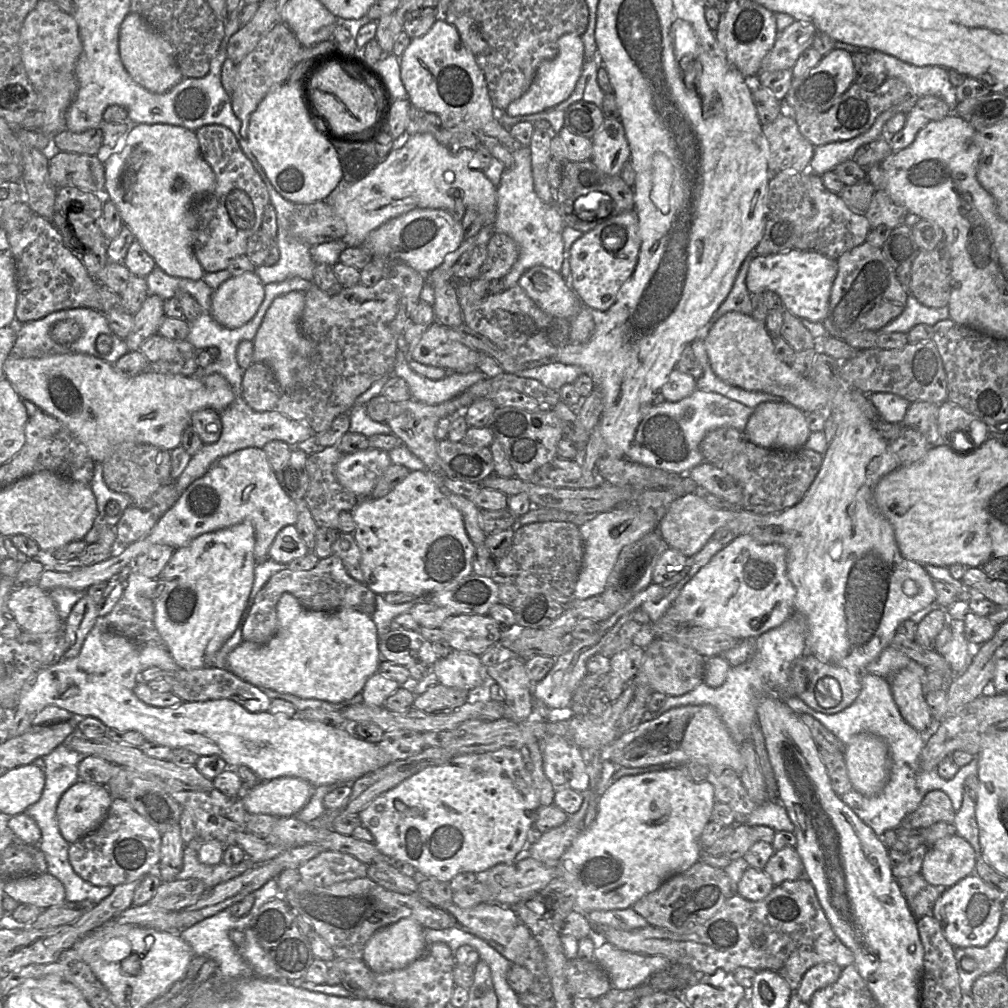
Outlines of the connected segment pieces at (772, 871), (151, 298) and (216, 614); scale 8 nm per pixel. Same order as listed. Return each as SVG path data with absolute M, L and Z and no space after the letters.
M784 847L775 851L763 871L775 885L785 881L796 881L804 877L804 866L796 847Z
M149 294L139 311L133 315L134 325L124 339L130 351L139 350L152 335L158 333L158 327L164 318L164 303L161 297Z
M244 520L238 524L232 525L227 528L201 534L195 539L193 539L186 546L176 549L172 554L171 558L169 559L168 563L162 570L159 578L163 582L163 590L156 603L154 622L159 634L163 639L164 646L169 650L172 658L181 669L193 670L208 666L213 656L220 650L223 644L231 637L231 635L237 629L253 586L254 568L256 566L254 547L254 526L251 521Z

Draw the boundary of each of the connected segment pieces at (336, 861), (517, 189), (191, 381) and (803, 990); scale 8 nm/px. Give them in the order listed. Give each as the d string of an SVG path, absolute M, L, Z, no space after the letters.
M325 850L298 867L301 880L317 886L330 886L334 883L367 876L368 864L354 856Z
M527 146L512 152L515 166L506 169L504 164L493 157L490 165L482 170L497 188L497 215L494 230L510 236L519 246L519 256L507 275L502 278L505 290L516 284L524 272L534 266L544 266L560 273L564 260L562 232L565 223L556 204L544 203L534 190L531 166L531 151Z
M65 353L65 354L52 354L37 358L18 358L13 355L9 355L4 362L4 377L13 385L19 396L23 400L29 400L34 403L39 410L43 411L47 415L50 415L60 422L62 422L70 432L87 448L90 457L95 462L103 462L112 452L115 446L123 442L137 442L147 443L159 448L171 451L174 448L181 445L181 437L184 429L191 424L191 415L194 411L211 408L218 413L226 409L234 400L235 395L229 384L229 382L220 374L213 373L206 376L192 375L166 375L157 373L151 370L145 370L135 376L126 376L118 372L113 364L97 358L95 356L83 353Z
M821 963L811 967L802 977L799 987L794 992L806 1003L809 1003L813 994L835 983L842 972L842 968L835 963Z

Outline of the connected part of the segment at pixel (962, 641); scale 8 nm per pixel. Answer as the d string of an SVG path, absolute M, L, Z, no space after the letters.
M948 619L947 625L952 636L940 649L940 653L949 664L952 673L960 676L965 673L981 645L967 641L963 620Z

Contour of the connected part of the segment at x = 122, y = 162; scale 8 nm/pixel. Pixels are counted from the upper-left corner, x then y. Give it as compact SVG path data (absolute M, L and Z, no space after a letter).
M131 124L131 129L127 132L123 139L123 147L121 151L115 152L104 162L105 167L105 191L110 199L119 209L122 221L127 225L135 239L142 245L144 250L154 259L156 266L161 268L170 276L199 280L204 277L205 271L202 268L194 253L194 236L198 226L195 203L208 193L211 193L215 188L216 178L210 165L204 160L196 132L186 127L171 125L171 124Z

